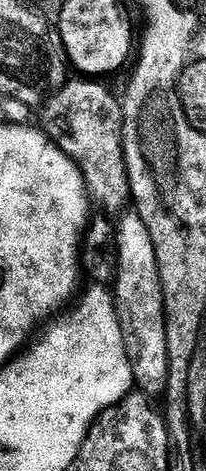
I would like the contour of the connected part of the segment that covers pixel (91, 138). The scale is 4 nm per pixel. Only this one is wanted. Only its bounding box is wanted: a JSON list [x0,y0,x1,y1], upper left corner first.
[46,78,130,212]

